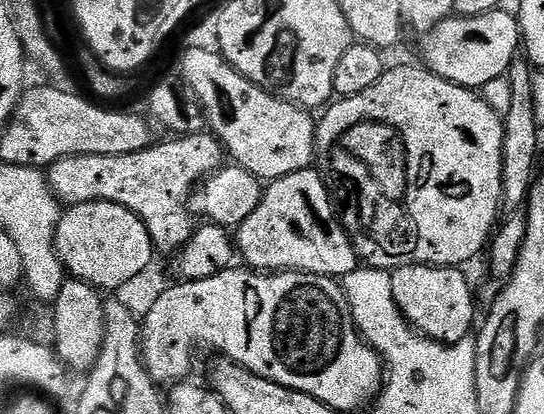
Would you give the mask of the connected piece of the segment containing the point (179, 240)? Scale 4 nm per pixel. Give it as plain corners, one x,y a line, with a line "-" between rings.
182,135
168,137
165,143
153,142
152,146
138,153
122,153
114,157
62,157
47,167
46,178
52,196
65,208
77,207
80,203
122,205
146,225
157,252
175,253
190,241
198,226
190,210
190,200
198,184
216,174
225,159
226,152
215,135

